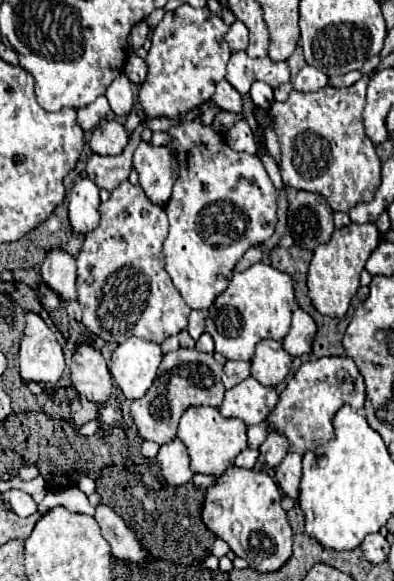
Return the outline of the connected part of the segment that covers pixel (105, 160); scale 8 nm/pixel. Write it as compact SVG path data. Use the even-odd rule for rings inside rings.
M146 119L144 123L140 123L136 129L134 129L134 135L128 143L128 147L124 149L122 155L116 155L116 157L104 157L104 155L96 155L92 153L88 159L86 159L86 173L88 177L102 189L116 189L124 179L128 179L130 175L130 167L132 167L132 153L134 149L138 147L140 143L140 133L144 131L144 125L146 125Z

